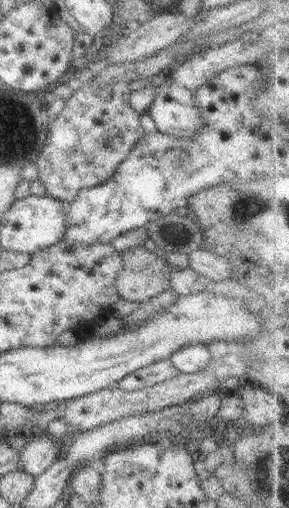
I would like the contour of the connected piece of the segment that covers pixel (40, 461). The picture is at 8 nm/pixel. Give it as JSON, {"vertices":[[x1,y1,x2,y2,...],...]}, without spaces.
{"vertices":[[46,433,30,439,20,452,22,471,36,478,55,463,61,448,61,440]]}

